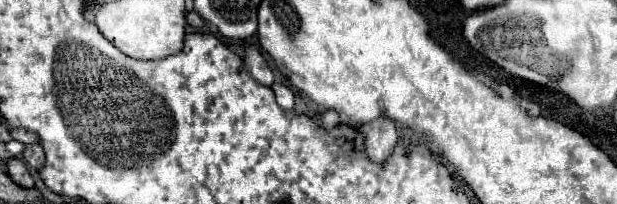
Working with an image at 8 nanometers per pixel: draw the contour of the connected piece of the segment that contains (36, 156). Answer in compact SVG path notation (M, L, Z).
M25 144L25 150L23 150L23 160L31 166L31 168L41 168L43 162L45 162L45 154L43 154L43 148L39 144Z

